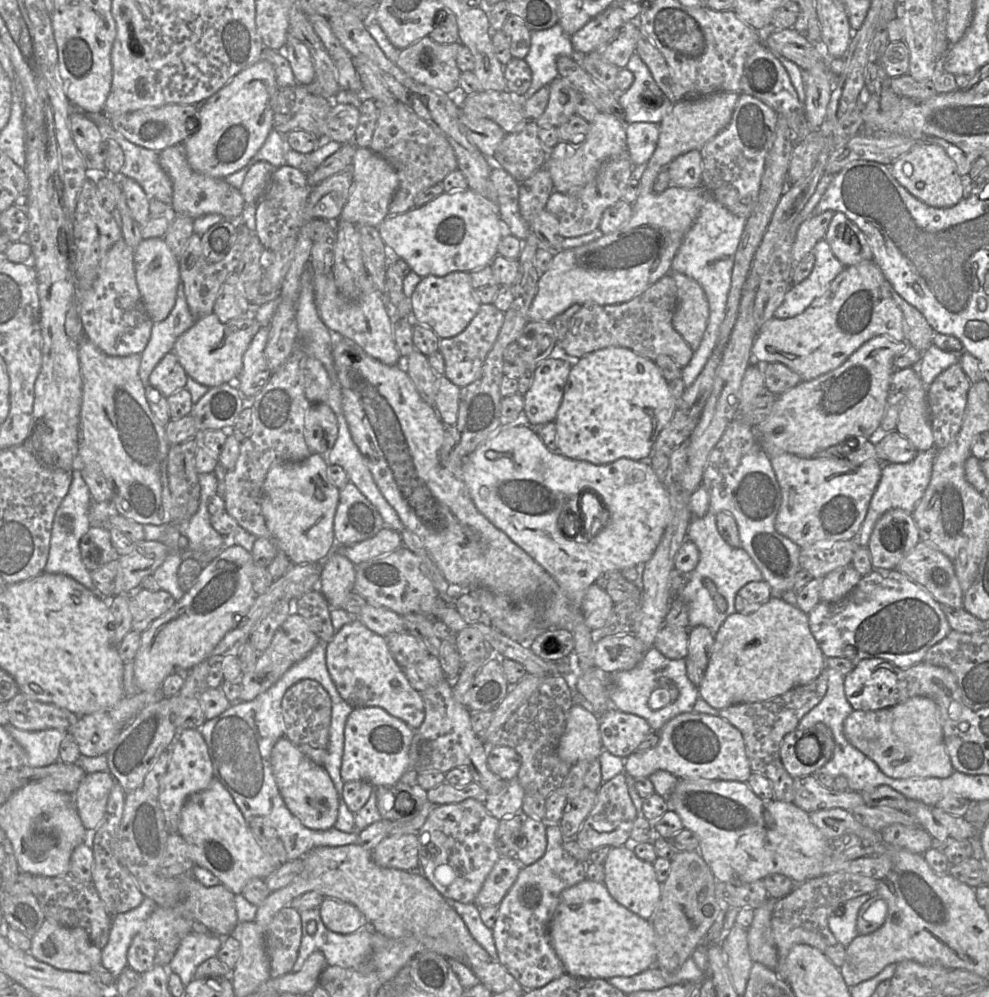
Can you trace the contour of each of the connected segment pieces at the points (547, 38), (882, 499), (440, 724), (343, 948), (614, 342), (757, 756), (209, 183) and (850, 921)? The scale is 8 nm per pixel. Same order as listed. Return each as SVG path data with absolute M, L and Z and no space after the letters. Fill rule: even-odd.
M558 22L548 29L531 31L530 50L524 60L531 70L532 80L527 92L517 97L520 101L532 97L559 76L556 61L561 55L571 57L580 64L580 57L585 54L573 49L570 36Z
M931 449L925 452L918 452L916 457L908 463L883 464L880 481L871 498L868 511L860 531L855 538L859 546L867 547L876 522L887 511L891 509L901 509L910 514L913 512L915 506L924 495L931 480L932 466L936 453L936 449Z
M445 678L419 693L424 703L425 718L415 730L418 747L413 769L418 773L430 770L446 773L455 767L467 766L472 781L479 784L487 794L500 792L506 781L488 768L487 746L471 727L470 710L454 698L451 683Z
M319 908L304 910L299 913L302 920L302 940L298 958L293 966L292 972L299 972L309 956L315 951L323 952L329 966L337 965L345 968L358 969L367 963L372 953L374 935L374 931L370 927L364 927L351 934L340 934L332 932L325 926ZM310 921L316 921L317 923L317 930L312 935L307 932L307 926Z
M671 274L663 276L628 302L614 305L585 303L569 319L566 337L559 344L559 354L574 361L603 348L624 347L652 361L659 356L668 356L684 368L691 361L693 351L672 325L677 305L677 287Z
M823 670L813 682L807 685L795 687L780 696L762 702L735 704L719 710L718 716L726 720L741 732L751 771L760 773L769 780L773 789L773 800L787 803L793 802L794 800L793 778L787 773L782 765L780 759L780 745L784 736L793 731L800 720L812 708L821 702L827 692L827 686L828 678L826 672Z
M176 144L159 152L159 164L172 182L173 196L170 207L174 214L192 219L206 214L220 214L227 221L237 221L245 207L240 189L223 178L213 178L194 171L188 164L183 144Z
M863 894L861 896L849 899L842 906L844 912L841 916L831 915L828 918L828 927L838 942L845 948L857 937L858 931L856 928L857 916L860 907L868 901L872 896L875 896L876 901L880 899L878 895Z

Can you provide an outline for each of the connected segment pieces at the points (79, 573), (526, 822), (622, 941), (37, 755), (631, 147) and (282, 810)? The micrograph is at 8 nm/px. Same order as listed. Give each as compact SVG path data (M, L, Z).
M73 469L72 482L69 491L63 498L54 517L51 531L50 550L44 572L67 575L84 585L89 590L96 592L90 575L91 572L88 571L83 564L79 549L81 537L91 526L88 520L91 502L92 498L88 486L83 480L80 470Z
M523 816L523 823L520 829L525 835L523 841L517 844L519 850L515 856L522 866L533 864L540 859L546 850L546 823L545 820L535 820Z
M585 879L563 890L548 934L565 973L574 977L607 980L615 976L630 977L649 969L656 962L655 934L650 920L641 918L616 902L601 882Z
M11 724L3 727L25 751L27 765L45 767L60 761L60 745L67 732L58 729L24 731Z
M638 122L626 124L627 151L634 168L645 167L653 155L660 133L657 123Z
M319 639L310 653L292 665L268 690L252 701L231 703L226 711L215 718L206 720L199 729L207 745L214 777L230 793L247 824L256 816L267 818L271 822L271 826L276 830L284 845L288 861L305 856L315 847L355 844L358 838L357 831L344 832L348 828L355 830L355 814L348 809L346 803L339 803L337 825L330 829L321 831L303 826L300 820L288 810L278 790L270 762L273 746L285 736L285 725L281 713L281 701L285 692L302 679L315 680L323 686L331 699L329 745L322 767L327 771L334 787L339 785L343 789L345 782L341 779L340 768L344 748L344 729L346 720L354 707L341 698L328 672L326 646L327 643Z

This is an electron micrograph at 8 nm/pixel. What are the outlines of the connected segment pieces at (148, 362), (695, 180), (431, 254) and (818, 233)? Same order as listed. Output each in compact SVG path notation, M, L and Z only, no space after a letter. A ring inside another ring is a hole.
M180 282L173 309L163 321L153 322L150 339L141 353L139 377L144 387L149 384L149 376L156 365L173 350L178 337L195 322L186 301L183 283Z
M691 150L676 157L666 168L671 186L685 189L702 186L702 157L700 150Z
M469 188L444 192L422 207L387 216L377 229L385 245L422 278L472 272L491 265L506 233L497 206Z
M825 211L808 217L798 228L792 247L793 270L811 251L817 242L825 238L828 226L836 212Z

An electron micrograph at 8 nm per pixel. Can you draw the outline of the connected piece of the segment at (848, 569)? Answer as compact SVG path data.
M852 564L828 573L822 579L820 600L828 603L839 602L853 590L860 579L861 575Z

